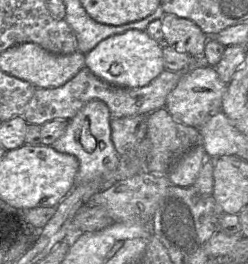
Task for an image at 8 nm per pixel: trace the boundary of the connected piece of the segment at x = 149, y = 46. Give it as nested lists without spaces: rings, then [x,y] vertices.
[[[128,30],[100,42],[85,55],[86,66],[103,81],[123,88],[141,88],[151,83],[164,70],[163,46],[146,31]]]

